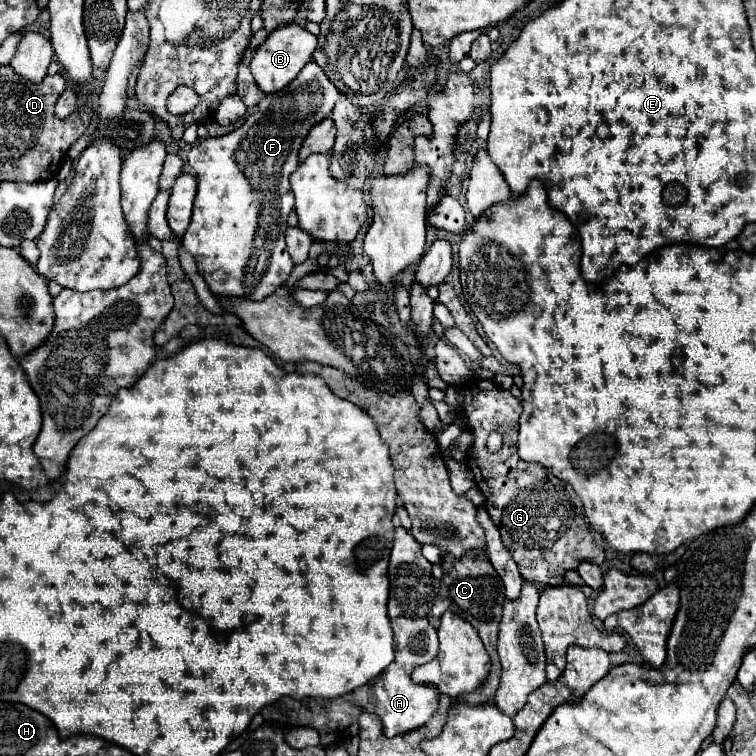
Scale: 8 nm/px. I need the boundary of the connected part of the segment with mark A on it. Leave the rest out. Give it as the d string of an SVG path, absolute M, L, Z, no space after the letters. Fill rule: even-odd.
M399 617L391 621L393 633L395 633L395 661L375 679L369 681L367 685L355 689L353 693L347 693L337 699L291 699L283 697L277 705L279 713L289 719L291 725L295 727L311 727L321 735L321 745L329 747L335 743L343 743L349 737L357 735L357 717L361 713L375 713L381 719L383 725L383 735L395 737L409 733L413 729L423 727L431 715L437 711L437 701L439 693L435 687L429 685L415 685L411 681L411 673L417 665L423 665L437 655L437 629L429 623L427 617L423 619L409 619L409 617Z

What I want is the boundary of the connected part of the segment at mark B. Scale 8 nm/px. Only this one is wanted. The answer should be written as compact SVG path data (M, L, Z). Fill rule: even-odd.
M287 23L277 27L275 31L271 31L269 39L265 39L265 43L255 51L249 69L259 85L259 89L263 93L275 93L281 91L287 83L291 83L297 73L303 69L303 65L307 65L307 61L311 61L311 55L317 47L317 37L311 35L305 27L297 25L297 23Z

